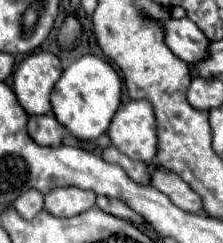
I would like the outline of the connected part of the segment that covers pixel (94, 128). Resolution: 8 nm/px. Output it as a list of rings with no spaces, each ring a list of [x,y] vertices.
[[[85,54],[75,60],[59,78],[51,92],[53,114],[79,140],[99,138],[111,124],[111,118],[121,102],[121,78],[105,60]]]

